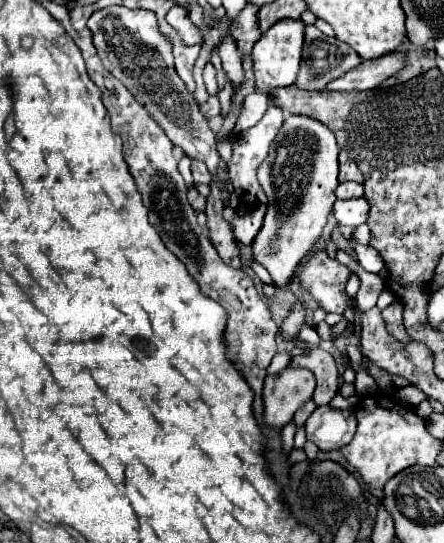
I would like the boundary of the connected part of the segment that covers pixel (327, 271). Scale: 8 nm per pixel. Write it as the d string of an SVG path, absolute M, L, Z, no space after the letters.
M313 248L307 262L301 266L297 280L325 312L343 314L349 306L357 310L355 300L345 294L349 276L351 270L329 258L325 248Z

